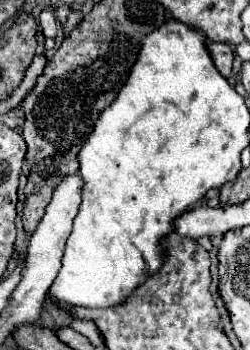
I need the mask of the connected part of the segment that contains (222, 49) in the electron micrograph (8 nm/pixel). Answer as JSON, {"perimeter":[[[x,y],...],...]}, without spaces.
{"perimeter":[[[211,42],[209,44],[209,52],[213,56],[213,62],[217,66],[217,70],[229,78],[231,76],[231,70],[233,70],[233,50],[229,44],[217,44],[217,42]]]}

